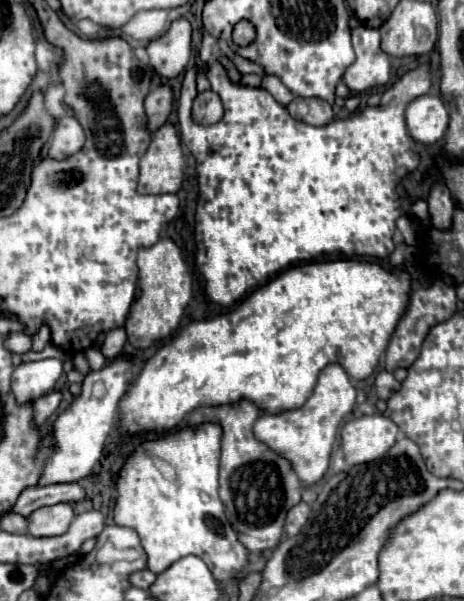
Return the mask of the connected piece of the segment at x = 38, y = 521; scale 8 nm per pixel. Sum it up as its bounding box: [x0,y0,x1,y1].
[26,503,74,537]

